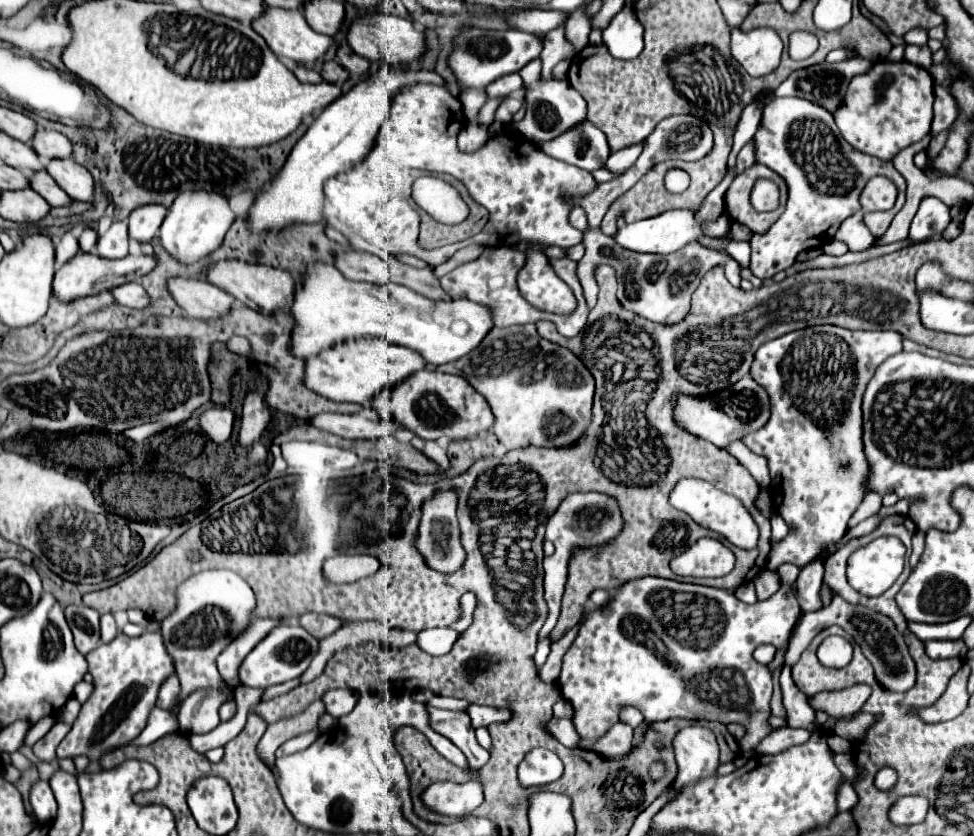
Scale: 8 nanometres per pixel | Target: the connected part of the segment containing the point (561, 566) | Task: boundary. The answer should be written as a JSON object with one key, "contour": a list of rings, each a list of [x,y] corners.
{"contour":[[[573,492],[573,494],[567,494],[565,500],[559,504],[557,512],[547,522],[547,534],[545,534],[545,538],[555,544],[555,554],[543,560],[545,600],[549,606],[549,618],[539,632],[539,638],[545,638],[551,632],[551,628],[555,628],[557,624],[561,596],[565,592],[565,582],[567,582],[567,564],[569,564],[571,554],[575,550],[605,546],[607,542],[615,540],[615,536],[619,536],[619,530],[623,530],[623,524],[625,520],[619,512],[619,506],[615,504],[615,498],[601,492]]]}

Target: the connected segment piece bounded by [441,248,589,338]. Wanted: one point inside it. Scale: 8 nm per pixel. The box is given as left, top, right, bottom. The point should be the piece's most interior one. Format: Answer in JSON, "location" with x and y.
{"location":[490,279]}

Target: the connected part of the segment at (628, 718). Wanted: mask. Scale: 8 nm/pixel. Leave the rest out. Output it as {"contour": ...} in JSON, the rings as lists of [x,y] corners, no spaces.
{"contour":[[[623,706],[619,718],[621,718],[621,722],[625,722],[625,724],[629,724],[633,728],[637,728],[643,722],[643,714],[637,708],[631,708],[631,706]]]}

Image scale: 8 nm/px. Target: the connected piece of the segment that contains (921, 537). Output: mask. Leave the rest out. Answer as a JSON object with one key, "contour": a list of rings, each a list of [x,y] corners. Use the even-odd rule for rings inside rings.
{"contour":[[[917,531],[912,538],[912,553],[909,558],[909,563],[912,568],[914,568],[923,554],[925,548],[925,533],[922,531]]]}

